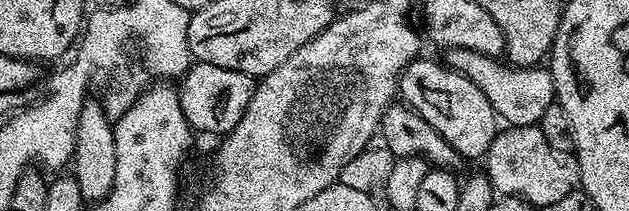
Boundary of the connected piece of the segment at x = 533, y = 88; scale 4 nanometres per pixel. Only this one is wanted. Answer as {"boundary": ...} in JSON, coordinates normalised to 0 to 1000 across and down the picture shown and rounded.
{"boundary":[[[717,227],[709,242],[709,256],[709,308],[720,332],[728,332],[733,360],[752,379],[752,398],[758,398],[758,417],[771,436],[771,474],[784,493],[789,545],[808,602],[855,588],[860,550],[866,550],[866,512],[873,512],[884,479],[882,403],[876,374],[874,327],[808,303],[792,270],[760,256],[752,237]]]}

